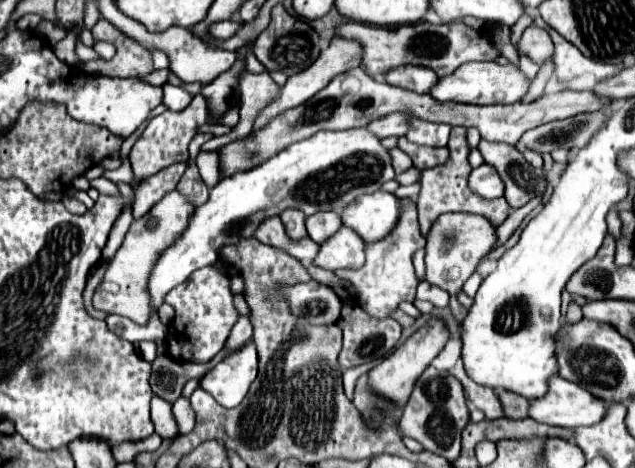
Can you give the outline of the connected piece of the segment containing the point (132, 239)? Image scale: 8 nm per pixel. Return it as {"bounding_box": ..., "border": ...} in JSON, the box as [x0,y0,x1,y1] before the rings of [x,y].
{"bounding_box":[92,189,196,325],"border":[[[178,189],[172,193],[166,193],[148,213],[144,219],[134,221],[130,225],[130,231],[124,237],[122,247],[116,251],[116,255],[108,261],[106,273],[102,283],[96,287],[92,303],[96,309],[102,309],[106,313],[116,313],[132,319],[138,325],[148,325],[148,321],[154,315],[150,293],[148,293],[148,279],[150,273],[160,259],[160,253],[174,245],[174,241],[186,231],[196,207],[188,201],[186,195],[182,195]]]}

